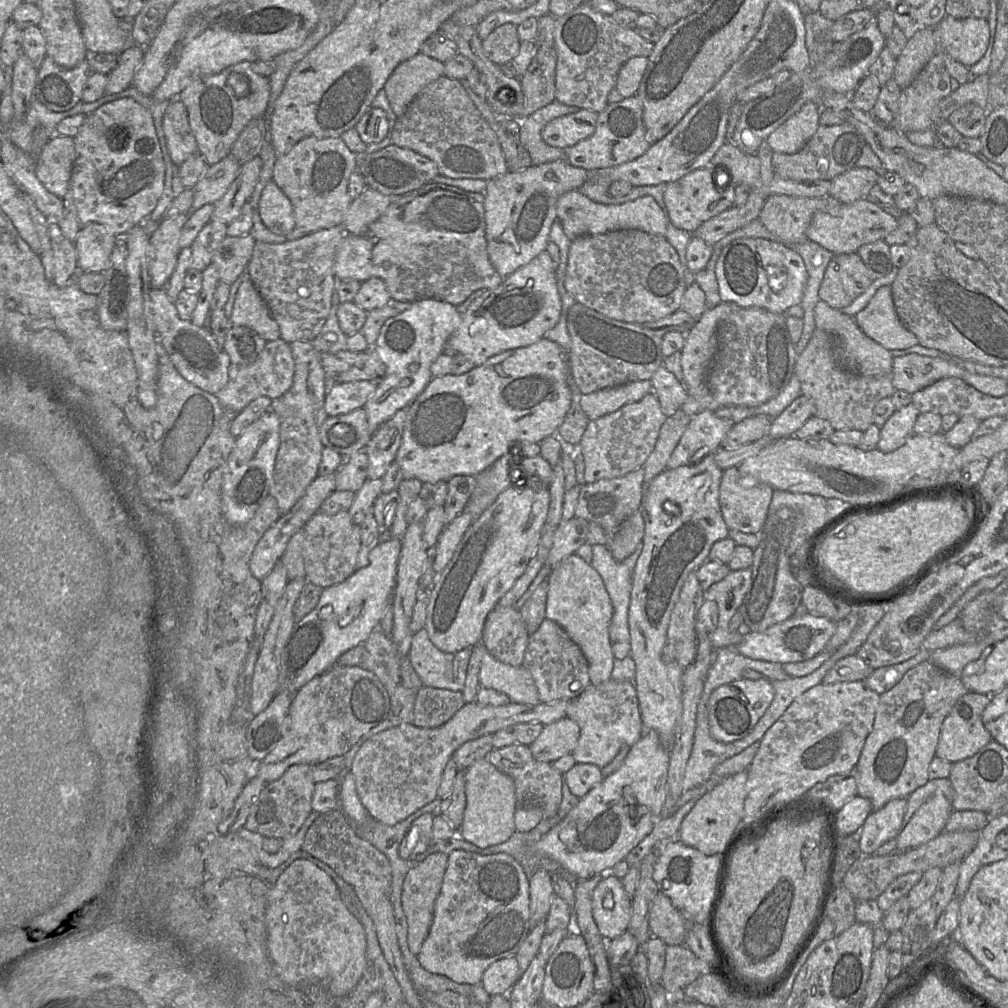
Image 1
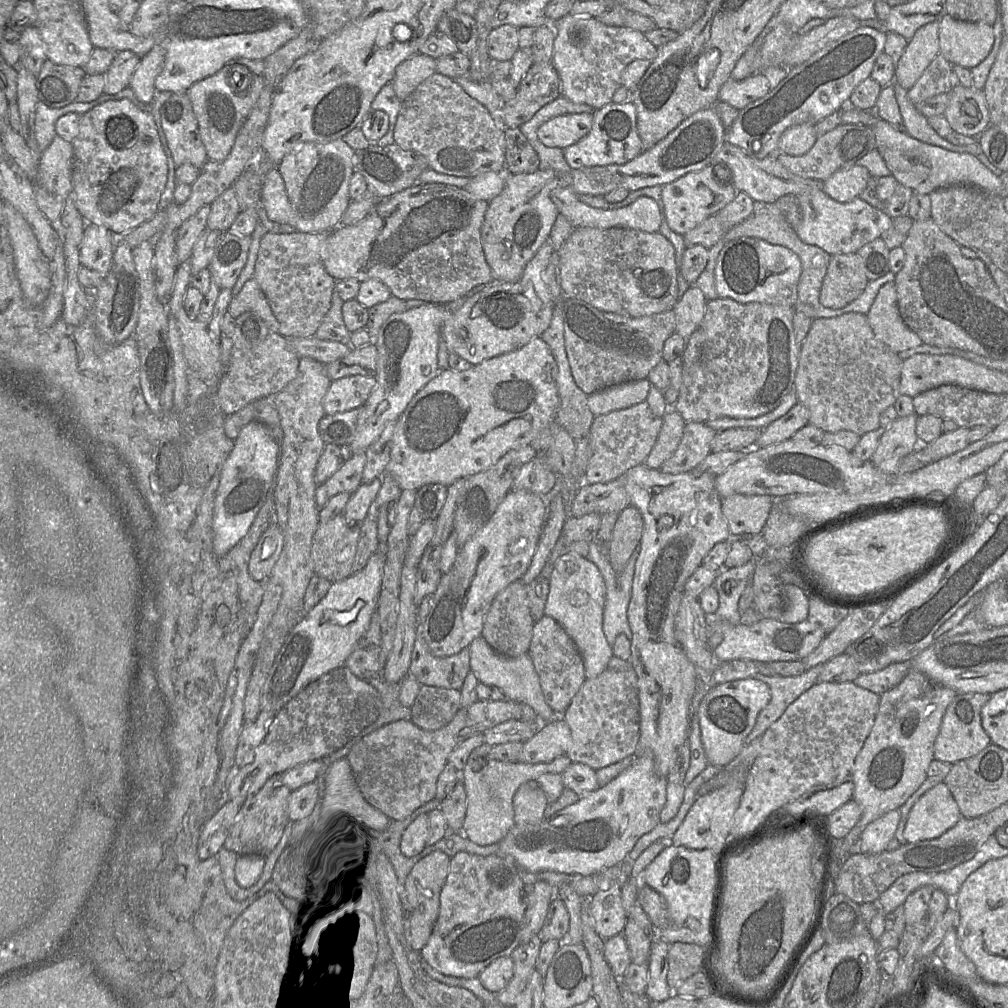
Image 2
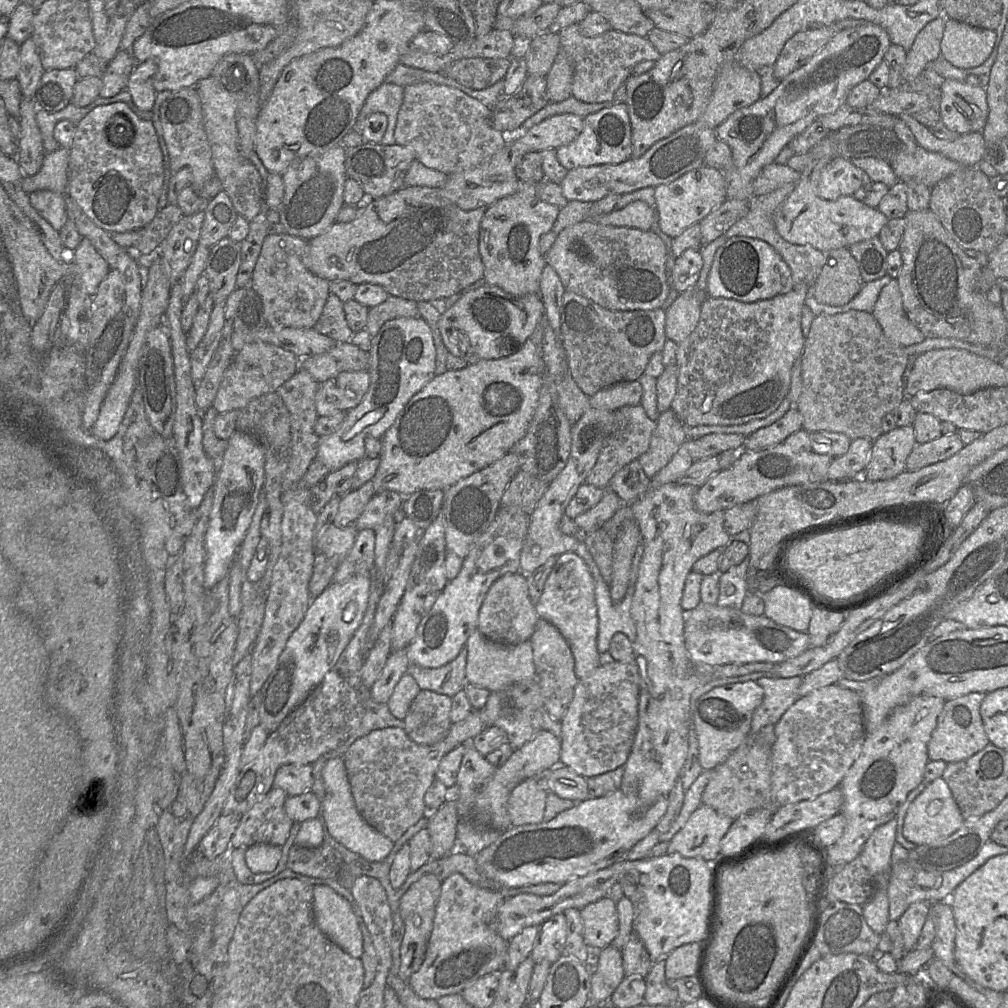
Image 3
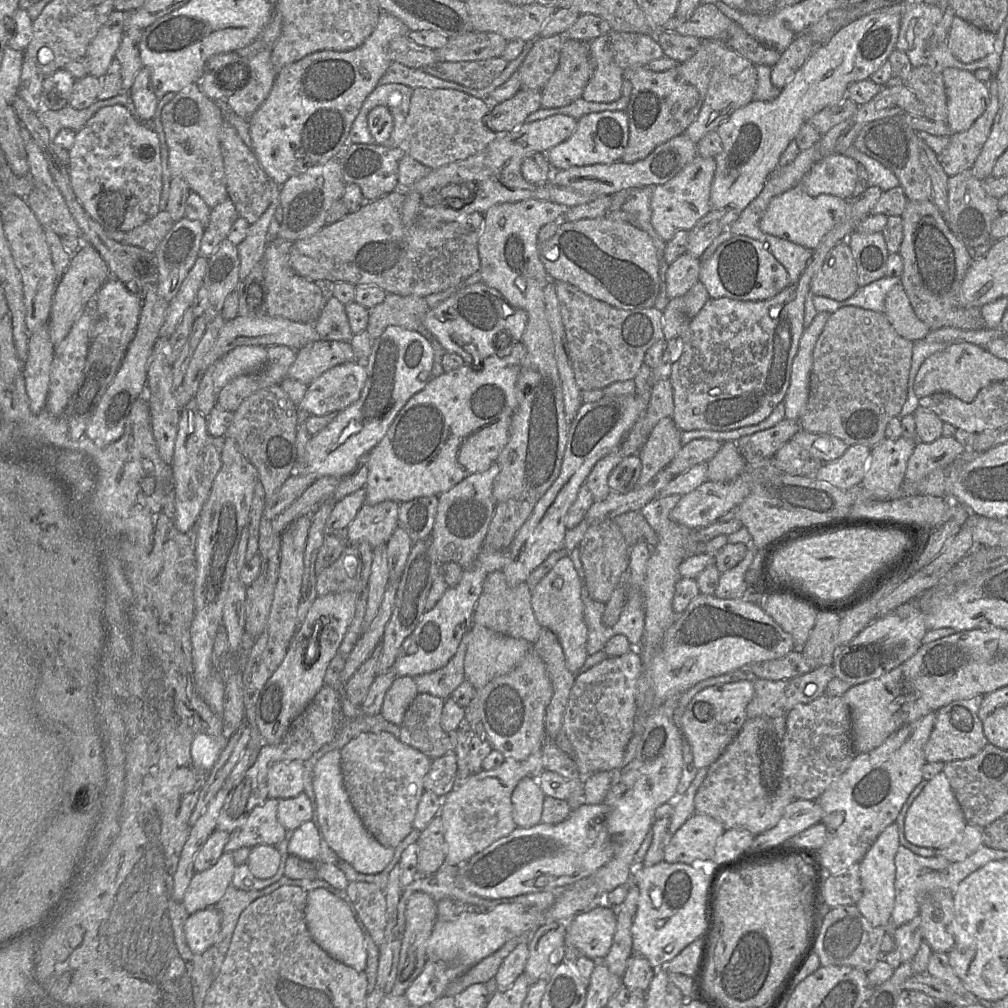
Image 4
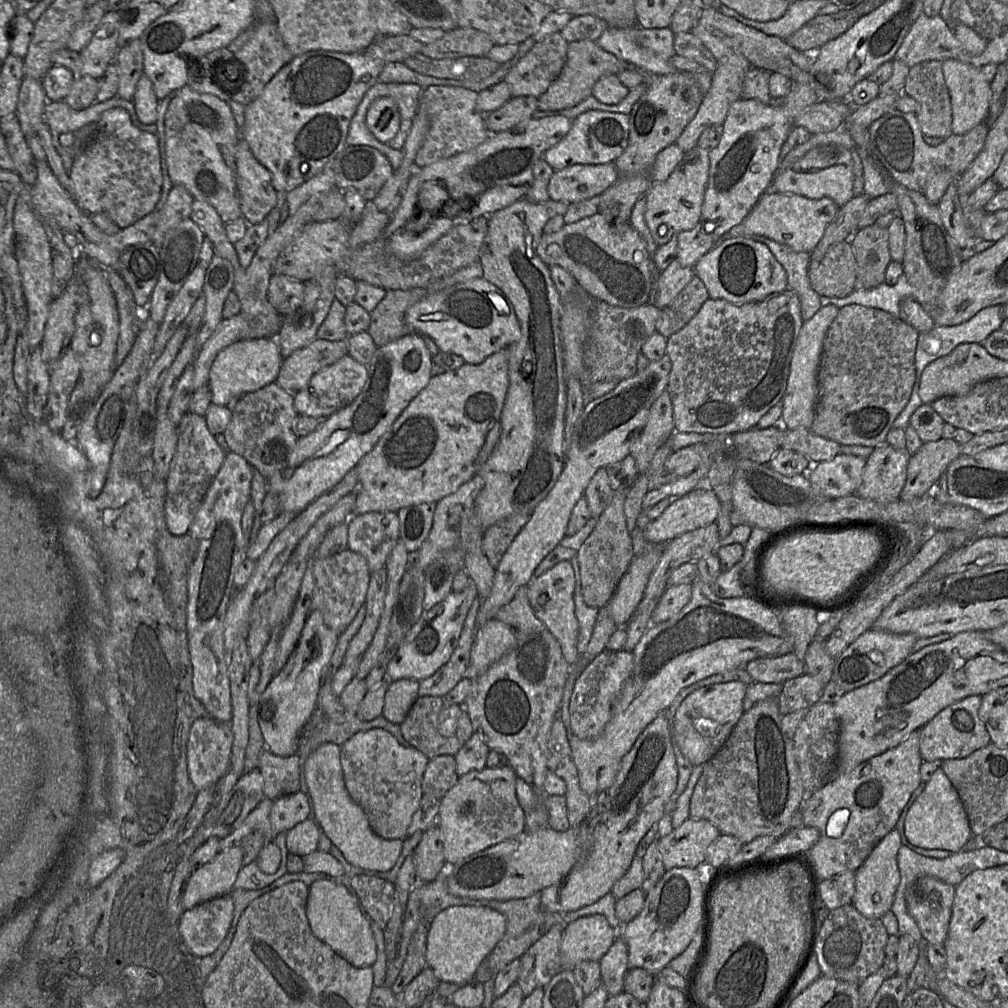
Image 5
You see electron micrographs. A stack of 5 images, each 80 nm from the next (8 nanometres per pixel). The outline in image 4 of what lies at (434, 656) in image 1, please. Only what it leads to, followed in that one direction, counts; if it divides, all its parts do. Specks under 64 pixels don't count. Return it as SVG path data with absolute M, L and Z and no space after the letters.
M468 631L462 637L454 656L442 668L433 672L421 674L415 682L419 693L447 699L453 691L466 679L464 661L468 647Z

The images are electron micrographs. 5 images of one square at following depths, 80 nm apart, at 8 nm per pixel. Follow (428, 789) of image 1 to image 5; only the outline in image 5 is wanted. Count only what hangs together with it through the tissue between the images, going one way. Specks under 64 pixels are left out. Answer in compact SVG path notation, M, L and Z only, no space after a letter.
M374 728L358 732L342 744L340 761L346 789L350 797L364 810L373 832L383 839L404 840L407 837L412 817L424 794L422 779L429 758L412 746L400 744L388 731Z

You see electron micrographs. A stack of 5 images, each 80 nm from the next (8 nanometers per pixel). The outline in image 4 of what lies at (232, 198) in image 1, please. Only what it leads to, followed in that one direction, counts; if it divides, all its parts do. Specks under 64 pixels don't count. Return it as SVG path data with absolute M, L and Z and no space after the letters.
M227 198L211 208L210 218L204 228L199 255L209 258L219 244L227 238L228 233L239 214L233 202Z

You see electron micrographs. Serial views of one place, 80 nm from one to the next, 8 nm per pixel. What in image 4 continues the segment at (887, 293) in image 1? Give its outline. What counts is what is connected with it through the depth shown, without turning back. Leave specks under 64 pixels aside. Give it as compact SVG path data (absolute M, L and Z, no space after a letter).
M898 283L888 292L883 312L901 337L912 342L922 340L931 331L915 314L904 287Z

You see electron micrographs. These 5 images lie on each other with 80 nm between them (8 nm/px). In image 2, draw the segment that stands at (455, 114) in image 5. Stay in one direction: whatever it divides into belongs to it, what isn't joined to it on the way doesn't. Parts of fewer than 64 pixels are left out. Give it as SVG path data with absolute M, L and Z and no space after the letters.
M439 73L421 82L402 101L394 129L394 143L402 149L420 153L427 159L431 169L442 174L471 178L489 171L505 170L503 128L498 119L470 97L454 79Z

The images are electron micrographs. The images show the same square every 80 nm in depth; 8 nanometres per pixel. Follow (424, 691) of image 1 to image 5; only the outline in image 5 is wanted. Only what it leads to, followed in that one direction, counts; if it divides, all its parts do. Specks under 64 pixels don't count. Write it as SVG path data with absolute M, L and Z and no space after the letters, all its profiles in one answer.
M421 696L416 699L400 730L408 744L429 759L439 755L456 755L463 746L454 736L445 737L438 731L438 716L444 707L442 697Z

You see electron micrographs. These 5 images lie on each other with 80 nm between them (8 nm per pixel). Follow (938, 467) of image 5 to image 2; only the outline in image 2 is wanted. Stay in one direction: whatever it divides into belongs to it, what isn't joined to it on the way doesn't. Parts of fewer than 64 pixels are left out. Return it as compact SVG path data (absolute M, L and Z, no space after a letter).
M958 427L952 432L943 433L938 439L928 444L920 444L917 457L924 466L951 456L969 445L968 428Z

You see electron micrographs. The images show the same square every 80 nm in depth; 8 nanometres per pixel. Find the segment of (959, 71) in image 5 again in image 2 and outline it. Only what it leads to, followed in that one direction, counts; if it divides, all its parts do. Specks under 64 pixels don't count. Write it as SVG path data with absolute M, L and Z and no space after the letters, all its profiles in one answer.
M957 85L949 94L949 103L944 112L953 131L979 137L990 125L990 117L983 89Z

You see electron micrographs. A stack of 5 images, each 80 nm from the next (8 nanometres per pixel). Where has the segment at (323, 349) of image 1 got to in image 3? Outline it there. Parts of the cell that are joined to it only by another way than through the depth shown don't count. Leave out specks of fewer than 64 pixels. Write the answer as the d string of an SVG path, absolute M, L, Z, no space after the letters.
M334 293L329 294L314 328L338 343L349 342L354 334L346 321L344 303Z

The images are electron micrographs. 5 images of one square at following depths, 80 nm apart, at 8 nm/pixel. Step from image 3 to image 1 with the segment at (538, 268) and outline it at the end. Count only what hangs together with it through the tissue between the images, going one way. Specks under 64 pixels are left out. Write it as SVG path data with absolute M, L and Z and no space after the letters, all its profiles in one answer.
M559 159L516 172L507 171L494 179L488 180L484 191L484 217L487 252L491 264L503 278L525 266L541 251L546 249L549 242L549 232L556 219L556 202L565 192L578 190L588 180L588 172L572 166L567 159Z

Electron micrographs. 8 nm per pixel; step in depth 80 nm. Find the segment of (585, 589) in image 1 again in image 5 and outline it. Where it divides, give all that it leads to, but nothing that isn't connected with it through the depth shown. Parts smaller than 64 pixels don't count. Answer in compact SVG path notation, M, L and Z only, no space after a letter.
M563 560L528 584L528 599L535 616L558 640L564 658L574 665L581 657L577 650L579 624L575 616L574 603L575 575L571 562Z

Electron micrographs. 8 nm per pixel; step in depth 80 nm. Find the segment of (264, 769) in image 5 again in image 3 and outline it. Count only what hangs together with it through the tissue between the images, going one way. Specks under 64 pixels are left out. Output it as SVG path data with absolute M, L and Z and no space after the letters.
M286 764L276 771L273 787L282 789L288 796L296 796L311 790L313 783L312 765Z

